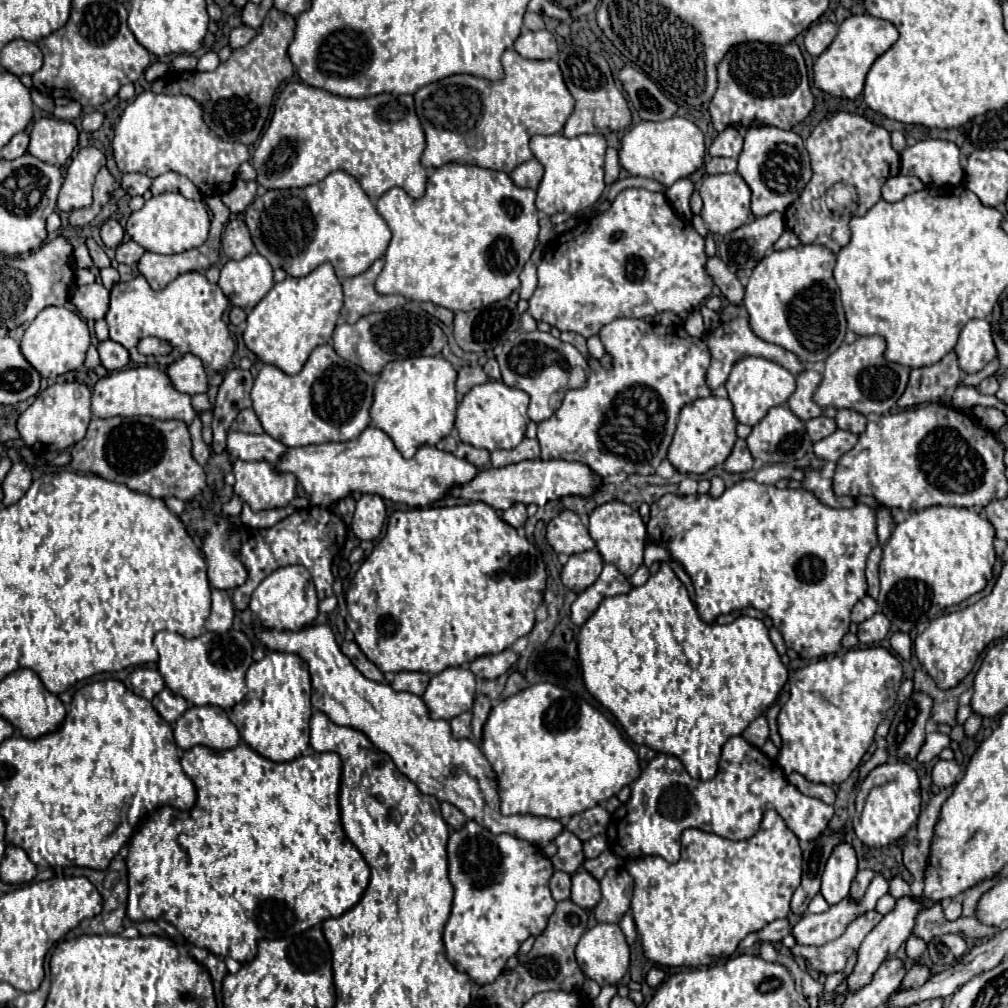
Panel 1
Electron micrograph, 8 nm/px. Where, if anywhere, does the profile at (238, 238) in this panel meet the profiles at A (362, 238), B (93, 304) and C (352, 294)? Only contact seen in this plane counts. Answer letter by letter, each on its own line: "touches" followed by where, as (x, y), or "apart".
A: touches (249, 234)
B: apart
C: apart

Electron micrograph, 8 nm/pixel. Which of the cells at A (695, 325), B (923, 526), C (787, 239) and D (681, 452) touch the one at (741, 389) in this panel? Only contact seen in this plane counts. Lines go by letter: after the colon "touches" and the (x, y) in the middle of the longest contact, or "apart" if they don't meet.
A: apart
B: apart
C: apart
D: touches (732, 409)

